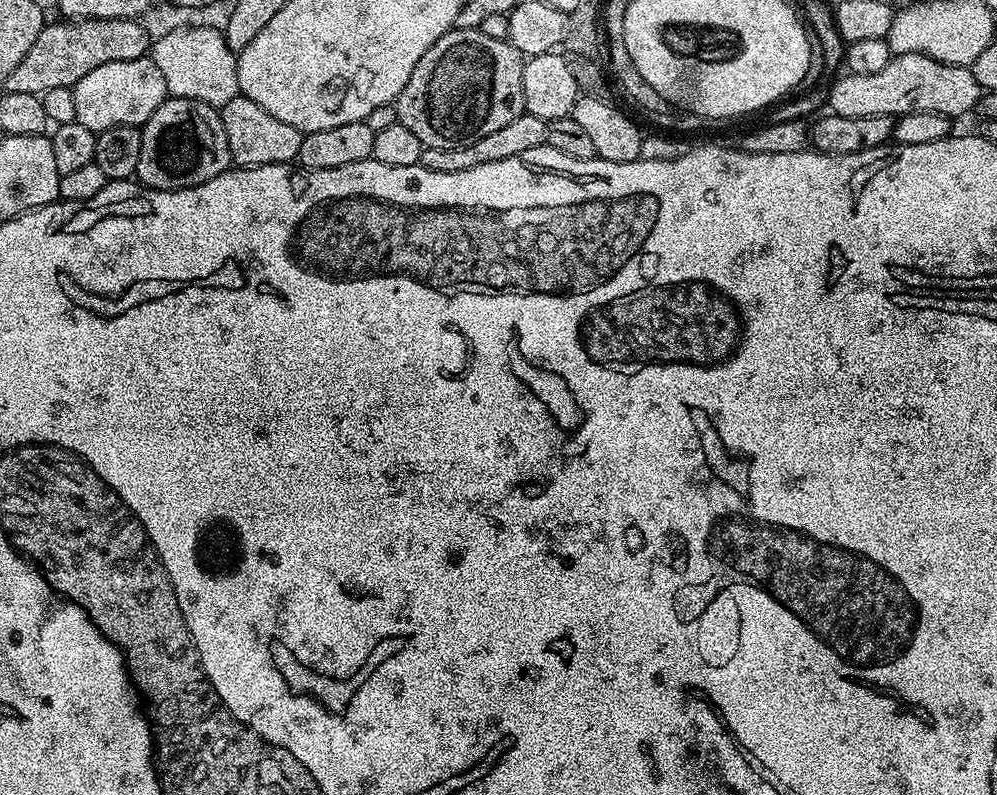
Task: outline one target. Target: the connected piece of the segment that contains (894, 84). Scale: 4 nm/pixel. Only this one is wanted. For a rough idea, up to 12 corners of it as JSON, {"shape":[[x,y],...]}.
{"shape":[[926,54],[848,72],[828,104],[846,118],[930,111],[957,118],[980,97],[971,67]]}

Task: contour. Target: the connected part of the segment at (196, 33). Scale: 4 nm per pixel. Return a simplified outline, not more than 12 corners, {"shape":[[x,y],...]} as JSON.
{"shape":[[172,28],[150,58],[169,97],[220,109],[240,95],[217,28]]}

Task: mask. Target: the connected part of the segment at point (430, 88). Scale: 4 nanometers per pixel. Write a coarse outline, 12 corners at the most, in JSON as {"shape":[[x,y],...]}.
{"shape":[[454,27],[395,102],[425,148],[470,146],[525,111],[509,40]]}

